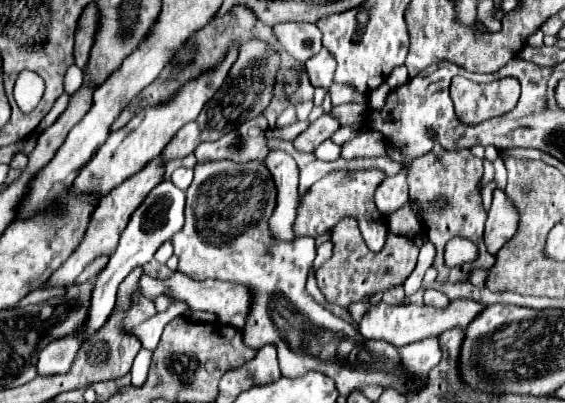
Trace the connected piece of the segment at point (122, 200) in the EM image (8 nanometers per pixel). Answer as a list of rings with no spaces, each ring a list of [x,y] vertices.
[[[161,156],[153,158],[151,162],[145,164],[143,170],[121,182],[107,196],[103,196],[101,206],[97,206],[97,210],[91,216],[91,224],[85,232],[83,242],[75,248],[75,252],[67,258],[67,262],[47,280],[47,286],[71,286],[73,280],[85,270],[89,262],[93,262],[101,254],[113,254],[113,250],[117,248],[117,238],[121,236],[121,230],[125,230],[125,222],[129,222],[129,214],[133,214],[139,208],[139,204],[145,200],[149,190],[153,190],[157,184],[163,182],[163,174],[165,174],[165,160]]]

